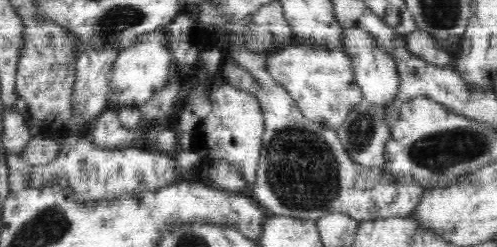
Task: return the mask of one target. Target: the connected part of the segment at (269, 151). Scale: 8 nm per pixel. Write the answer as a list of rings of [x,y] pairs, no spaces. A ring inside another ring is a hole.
[[[231,43],[228,45],[229,48],[226,51],[227,55],[231,55],[239,65],[241,65],[244,69],[247,69],[255,77],[257,84],[259,84],[260,86],[259,93],[257,93],[256,96],[258,97],[262,109],[265,130],[262,138],[262,151],[260,152],[259,166],[257,168],[256,178],[253,183],[250,184],[249,190],[251,190],[251,194],[247,194],[247,196],[253,196],[253,198],[257,200],[257,203],[265,208],[265,210],[271,210],[271,212],[273,212],[273,214],[275,215],[288,216],[301,220],[313,219],[314,221],[316,221],[318,218],[321,218],[323,215],[326,215],[330,212],[342,212],[358,221],[370,221],[394,216],[407,217],[412,214],[412,212],[415,210],[415,206],[419,204],[419,200],[421,200],[423,192],[425,192],[427,189],[421,187],[421,185],[415,182],[411,177],[405,177],[400,182],[399,178],[387,172],[387,169],[384,167],[384,165],[373,168],[365,168],[360,164],[357,164],[354,160],[351,160],[351,157],[349,156],[349,154],[347,154],[347,151],[345,150],[345,148],[343,148],[343,145],[341,144],[336,129],[327,128],[324,126],[323,123],[316,123],[307,119],[307,117],[303,115],[300,109],[296,106],[296,103],[294,102],[293,97],[291,97],[291,94],[289,94],[289,91],[281,87],[281,85],[279,85],[279,83],[277,83],[277,81],[273,79],[273,76],[267,73],[267,60],[269,60],[269,56],[271,53],[265,53],[263,51],[253,52],[247,49],[247,47],[239,45],[239,43]]]

